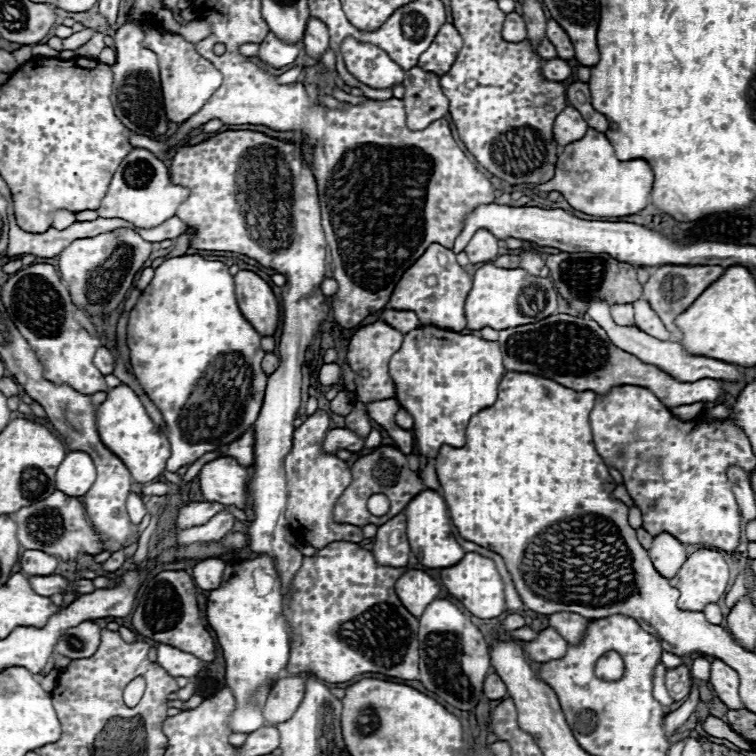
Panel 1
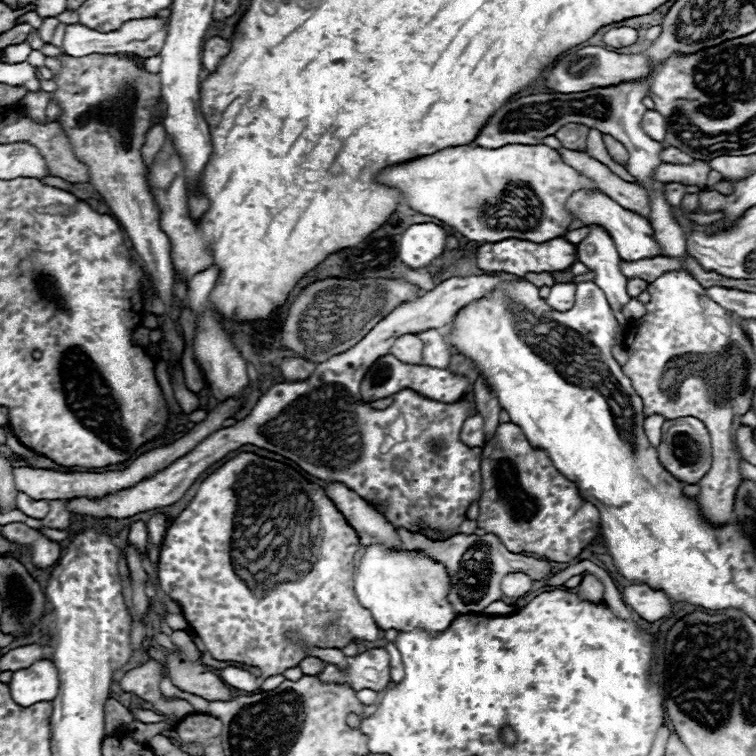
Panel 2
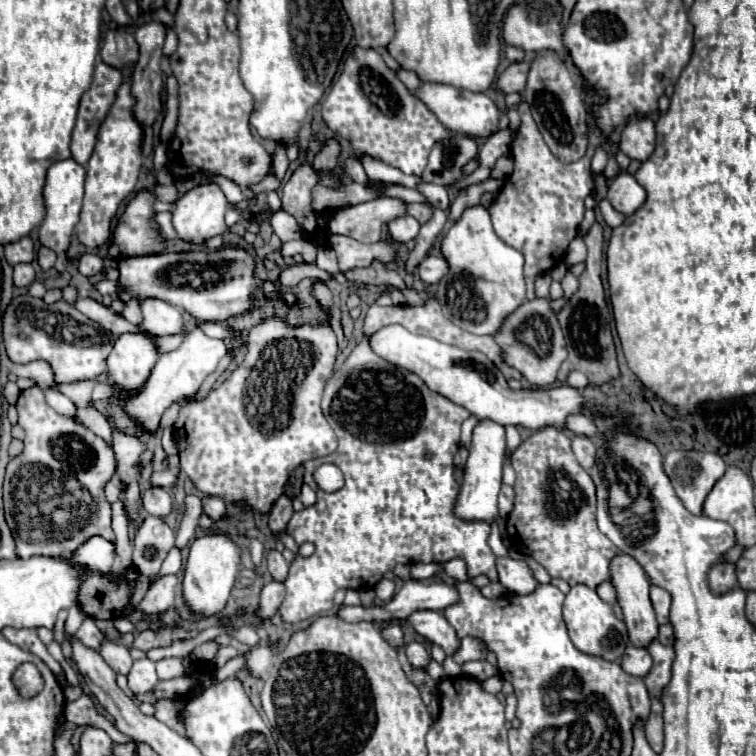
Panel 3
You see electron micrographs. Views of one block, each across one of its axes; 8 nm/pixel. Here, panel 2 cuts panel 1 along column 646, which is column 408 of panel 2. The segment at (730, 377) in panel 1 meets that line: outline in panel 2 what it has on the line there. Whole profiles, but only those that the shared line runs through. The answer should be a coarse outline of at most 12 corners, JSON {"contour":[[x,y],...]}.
{"contour":[[406,334],[394,342],[390,354],[402,362],[422,362],[422,340]]}

